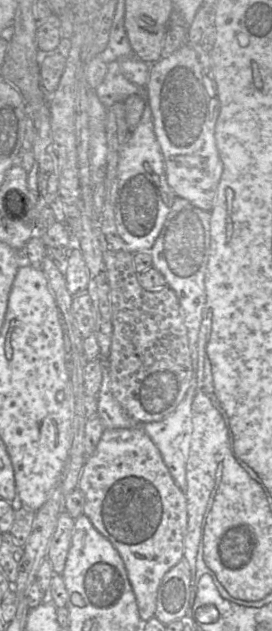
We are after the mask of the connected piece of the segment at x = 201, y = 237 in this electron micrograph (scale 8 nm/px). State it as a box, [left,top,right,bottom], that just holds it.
[141,196,211,344]

